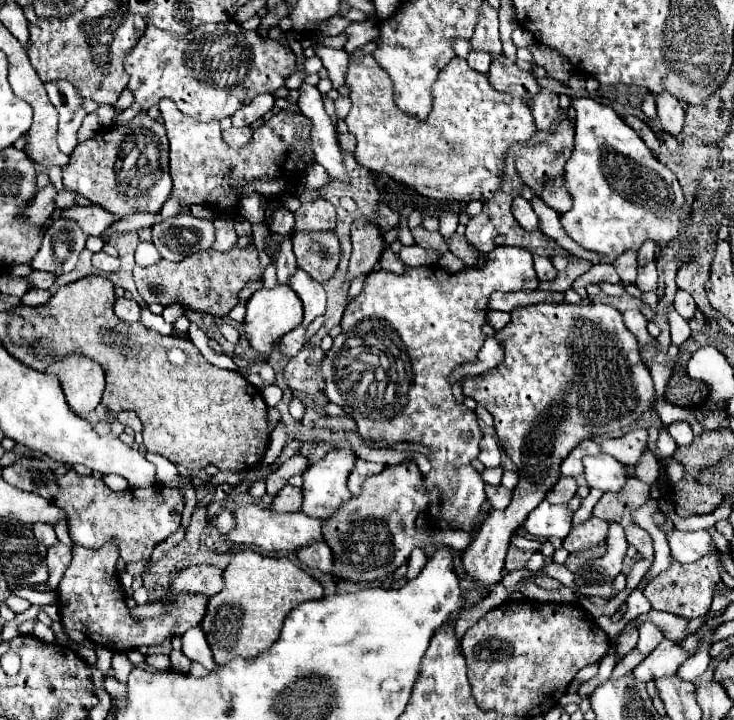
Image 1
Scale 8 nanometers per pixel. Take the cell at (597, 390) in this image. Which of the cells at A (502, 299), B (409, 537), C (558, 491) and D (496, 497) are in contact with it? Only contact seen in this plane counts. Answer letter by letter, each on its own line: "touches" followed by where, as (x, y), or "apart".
A: touches (535, 304)
B: touches (468, 545)
C: touches (552, 487)
D: touches (507, 506)

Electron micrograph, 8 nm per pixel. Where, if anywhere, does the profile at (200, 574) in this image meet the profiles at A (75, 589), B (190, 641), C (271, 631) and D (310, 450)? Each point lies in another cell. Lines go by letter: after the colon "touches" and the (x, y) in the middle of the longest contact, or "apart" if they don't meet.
A: touches (189, 592)
B: apart
C: touches (223, 584)
D: apart

